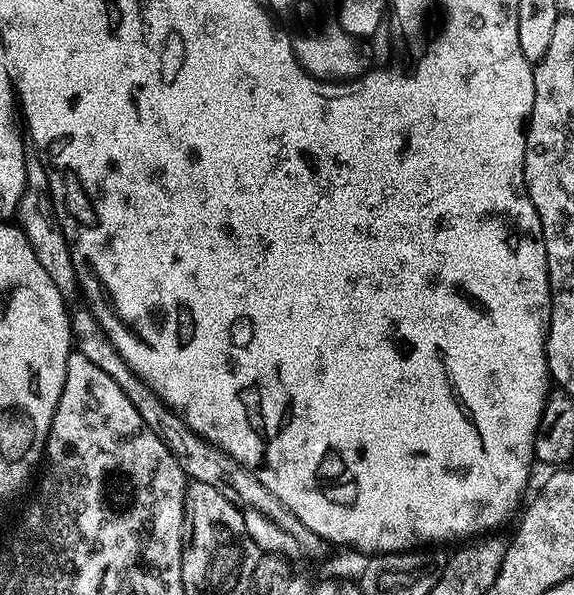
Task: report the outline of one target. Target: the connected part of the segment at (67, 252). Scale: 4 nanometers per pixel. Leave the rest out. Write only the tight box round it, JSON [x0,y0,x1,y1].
[17,158,80,301]

